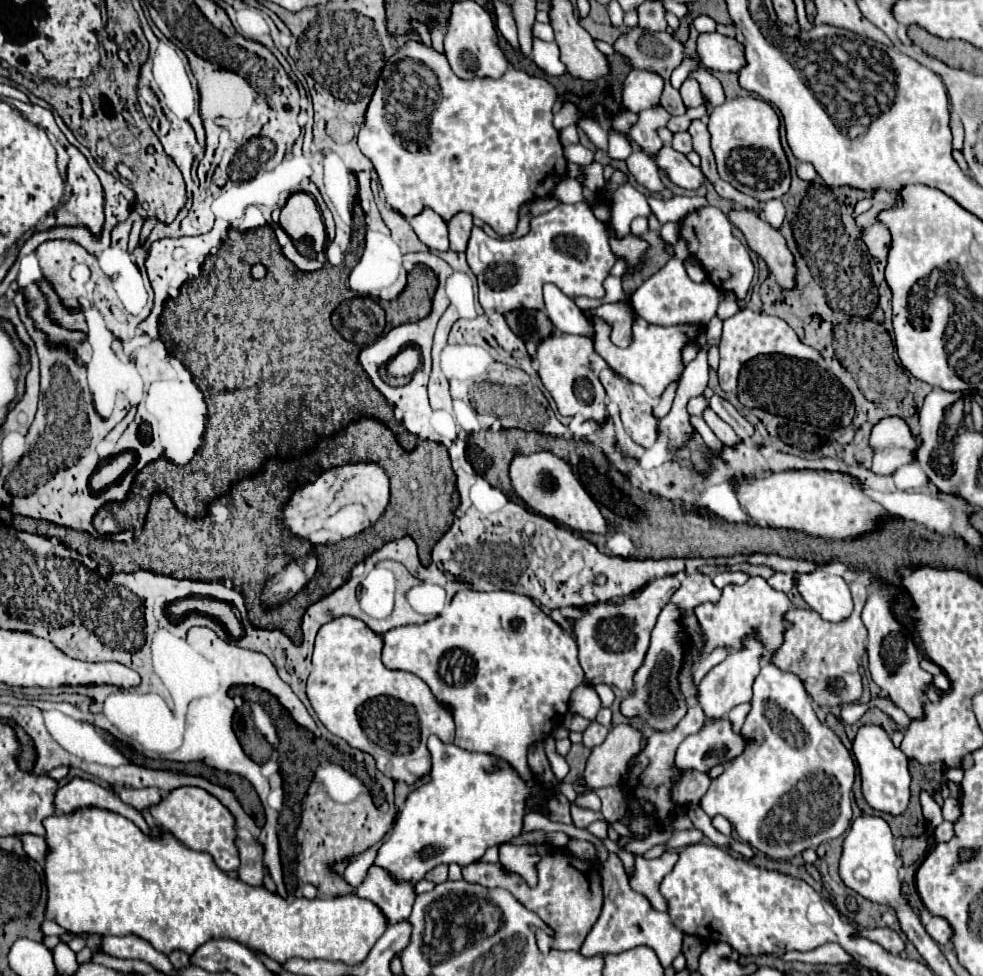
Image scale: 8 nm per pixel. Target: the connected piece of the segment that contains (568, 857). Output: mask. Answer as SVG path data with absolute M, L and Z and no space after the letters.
M558 850L540 860L536 888L528 888L522 882L522 878L506 874L498 864L484 864L484 862L468 864L468 866L464 866L462 874L464 874L464 880L468 880L468 882L476 882L476 884L482 884L488 888L502 886L502 888L510 890L516 896L516 900L520 900L520 904L524 904L528 910L536 912L556 932L556 936L550 938L542 930L536 930L538 948L542 952L548 952L550 948L580 950L586 934L590 932L590 928L594 926L594 922L598 920L600 910L602 910L600 874L596 872L596 868L590 872L590 862L582 862L568 852Z

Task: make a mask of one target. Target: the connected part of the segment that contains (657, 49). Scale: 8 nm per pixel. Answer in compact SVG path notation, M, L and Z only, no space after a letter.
M640 26L628 28L614 42L614 52L624 56L632 70L650 70L670 84L672 70L680 64L684 50L668 32L642 32Z

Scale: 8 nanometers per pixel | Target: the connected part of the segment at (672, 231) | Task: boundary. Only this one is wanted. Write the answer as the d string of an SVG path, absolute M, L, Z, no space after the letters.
M674 222L662 224L662 228L660 228L660 238L662 238L664 242L668 242L668 244L676 244L676 240L678 240L676 228L678 228L678 226L676 226Z

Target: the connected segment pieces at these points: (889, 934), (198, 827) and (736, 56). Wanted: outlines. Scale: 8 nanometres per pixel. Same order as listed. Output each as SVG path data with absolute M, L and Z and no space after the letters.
M860 928L858 932L860 932L860 936L864 936L866 940L872 940L872 942L880 944L886 952L900 954L900 952L902 952L902 948L904 948L902 938L900 938L894 930L890 930L890 928L872 928L872 930Z
M174 788L162 796L160 804L150 808L150 814L162 828L170 830L188 848L208 852L220 870L236 872L240 868L240 852L236 848L236 818L232 812L228 812L228 808L224 808L224 804L220 804L220 800L216 800L216 796L204 792L204 788Z
M720 32L698 34L696 50L710 72L738 72L744 66L744 46Z

